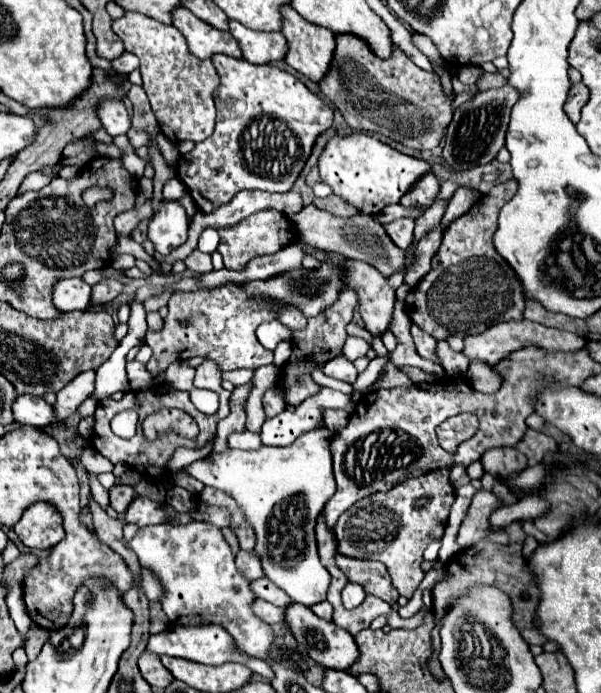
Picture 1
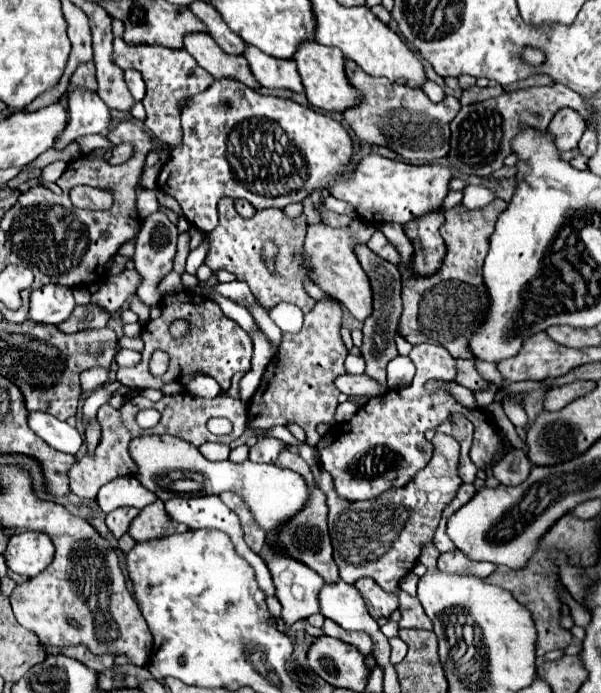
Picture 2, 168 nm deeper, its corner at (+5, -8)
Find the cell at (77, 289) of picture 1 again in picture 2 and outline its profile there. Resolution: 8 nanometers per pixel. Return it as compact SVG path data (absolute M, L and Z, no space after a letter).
M50 283L48 287L40 287L30 295L30 311L28 319L34 323L60 325L74 309L74 297L70 287L60 287L58 283Z

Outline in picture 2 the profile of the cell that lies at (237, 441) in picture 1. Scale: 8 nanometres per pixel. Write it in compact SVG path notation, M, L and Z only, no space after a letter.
M204 443L202 447L198 447L198 451L204 453L204 457L212 461L224 461L230 455L230 447L222 443Z

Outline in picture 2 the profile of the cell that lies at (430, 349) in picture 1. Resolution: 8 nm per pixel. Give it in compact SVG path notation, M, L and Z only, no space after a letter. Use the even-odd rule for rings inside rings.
M424 343L414 347L409 357L415 365L416 375L408 387L388 391L388 395L370 399L362 409L356 411L350 423L330 427L328 435L324 435L316 445L320 465L334 477L336 491L346 501L374 499L388 487L406 485L430 461L432 445L426 441L424 431L438 427L452 411L462 413L474 425L474 443L469 456L478 469L482 469L484 463L490 461L500 447L498 429L482 409L470 411L462 407L444 389L438 389L434 393L426 391L426 381L456 381L456 359L448 351L444 351L444 347ZM406 413L410 413L412 419L398 419L398 415L404 417Z

